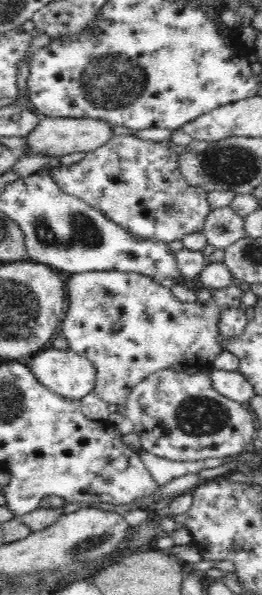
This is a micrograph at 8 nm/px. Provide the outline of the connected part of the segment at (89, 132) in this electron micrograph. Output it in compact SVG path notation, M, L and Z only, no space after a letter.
M48 116L42 117L36 129L27 137L29 150L25 152L26 155L30 153L44 153L52 157L62 157L62 155L70 155L70 153L88 153L92 150L98 149L100 146L106 145L112 137L115 136L114 130L109 121L104 121L94 118L51 118Z

